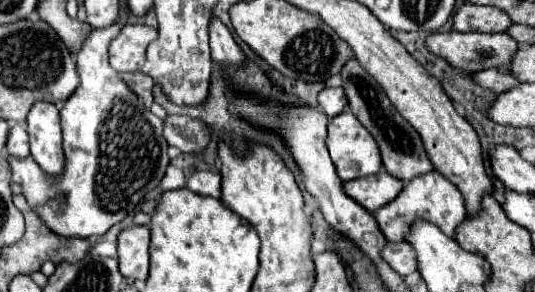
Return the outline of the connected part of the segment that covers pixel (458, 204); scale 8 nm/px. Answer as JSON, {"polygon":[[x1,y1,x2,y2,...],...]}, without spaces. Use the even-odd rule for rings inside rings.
{"polygon":[[432,171,432,173,420,175,420,177,412,179,410,183,406,183,402,193,392,203,374,211,374,217,388,241,406,241,412,221,418,221,418,219,434,223,448,237,454,239,456,227,466,219,466,207,464,207,464,197,458,191,458,187,454,183,450,183,446,177,442,177,438,171]]}

